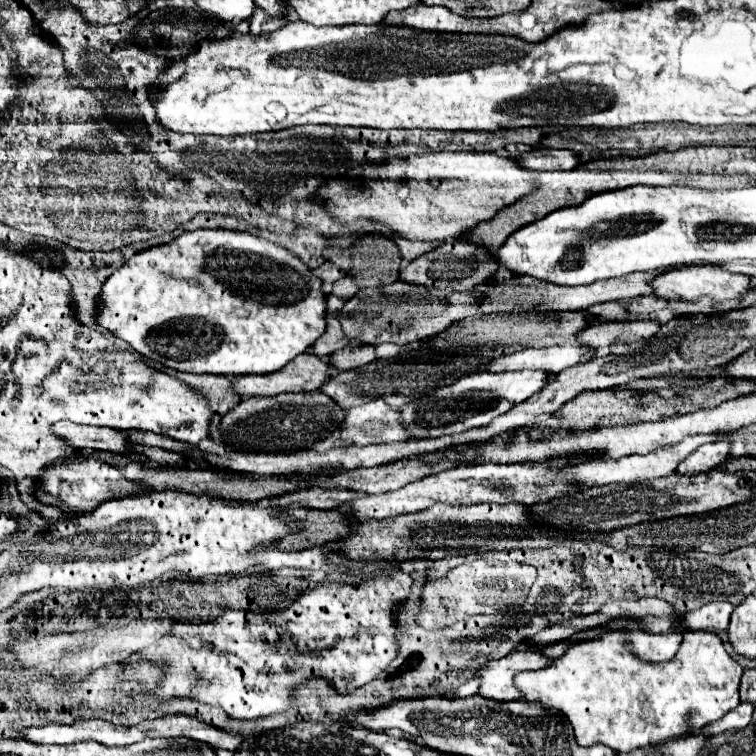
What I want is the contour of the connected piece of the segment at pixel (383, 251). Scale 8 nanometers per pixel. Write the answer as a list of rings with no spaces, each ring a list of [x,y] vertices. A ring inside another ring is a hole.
[[[380,234],[372,236],[370,242],[358,240],[356,248],[328,248],[324,256],[326,260],[342,266],[350,276],[354,276],[360,288],[396,282],[402,262],[400,248],[390,238],[384,238]]]

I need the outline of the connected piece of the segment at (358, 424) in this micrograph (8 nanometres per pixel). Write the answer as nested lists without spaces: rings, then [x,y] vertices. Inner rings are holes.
[[[374,400],[348,410],[342,424],[342,438],[356,446],[388,444],[408,440],[408,432],[400,422],[400,414],[392,412],[384,400]]]

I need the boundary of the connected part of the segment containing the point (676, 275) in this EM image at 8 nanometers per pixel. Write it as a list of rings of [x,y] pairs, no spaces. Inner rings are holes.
[[[706,264],[668,268],[666,272],[658,274],[654,280],[650,280],[650,286],[656,296],[666,298],[666,300],[678,300],[678,298],[694,300],[700,296],[710,296],[714,300],[732,300],[732,298],[742,298],[752,288],[750,276],[734,274],[734,272],[728,272],[720,266],[706,266]]]

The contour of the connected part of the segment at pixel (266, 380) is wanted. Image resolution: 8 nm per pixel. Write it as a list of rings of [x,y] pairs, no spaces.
[[[300,354],[284,370],[272,374],[240,376],[234,382],[236,394],[248,396],[278,396],[282,392],[316,392],[332,376],[332,366],[318,356]]]

